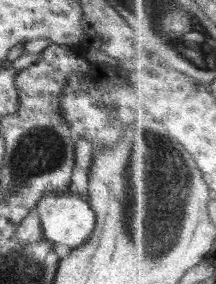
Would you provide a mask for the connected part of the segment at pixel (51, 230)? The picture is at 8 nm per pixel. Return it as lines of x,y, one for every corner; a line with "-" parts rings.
47,191
39,201
35,210
39,212
39,222
43,238
51,241
61,251
71,251
81,248
95,230
96,215
88,201
71,191

